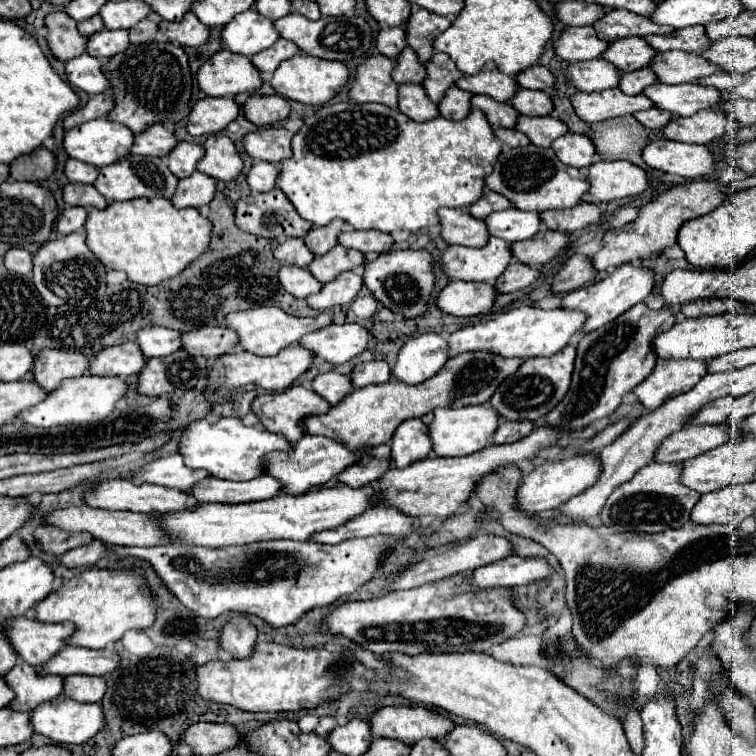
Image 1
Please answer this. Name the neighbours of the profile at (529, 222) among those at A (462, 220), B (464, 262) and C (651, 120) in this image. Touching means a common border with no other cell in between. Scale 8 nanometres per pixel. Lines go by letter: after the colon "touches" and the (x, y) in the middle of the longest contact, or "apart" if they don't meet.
A: touches (486, 228)
B: touches (500, 238)
C: apart

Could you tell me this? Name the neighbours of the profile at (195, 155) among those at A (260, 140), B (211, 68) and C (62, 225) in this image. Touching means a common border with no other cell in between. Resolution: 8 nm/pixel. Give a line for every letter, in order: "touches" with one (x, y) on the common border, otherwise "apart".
A: apart
B: apart
C: apart

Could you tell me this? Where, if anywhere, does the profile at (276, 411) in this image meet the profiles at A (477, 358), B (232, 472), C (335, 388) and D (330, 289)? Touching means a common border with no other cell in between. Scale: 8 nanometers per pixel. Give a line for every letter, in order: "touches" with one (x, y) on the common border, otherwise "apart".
A: touches (315, 415)
B: touches (277, 433)
C: touches (320, 396)
D: apart

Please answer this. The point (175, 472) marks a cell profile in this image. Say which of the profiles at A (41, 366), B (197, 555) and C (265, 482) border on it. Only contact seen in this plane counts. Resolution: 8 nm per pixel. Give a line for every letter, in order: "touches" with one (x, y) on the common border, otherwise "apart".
A: apart
B: apart
C: touches (198, 482)

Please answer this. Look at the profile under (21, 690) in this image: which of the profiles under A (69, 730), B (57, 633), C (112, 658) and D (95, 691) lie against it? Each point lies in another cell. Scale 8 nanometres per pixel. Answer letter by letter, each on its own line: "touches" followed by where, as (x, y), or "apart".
A: touches (45, 702)
B: touches (29, 663)
C: touches (52, 673)
D: touches (64, 685)

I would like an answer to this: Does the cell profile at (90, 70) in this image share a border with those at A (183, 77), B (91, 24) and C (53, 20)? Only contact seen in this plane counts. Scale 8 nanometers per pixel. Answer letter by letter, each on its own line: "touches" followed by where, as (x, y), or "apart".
A: touches (105, 77)
B: apart
C: touches (75, 56)

